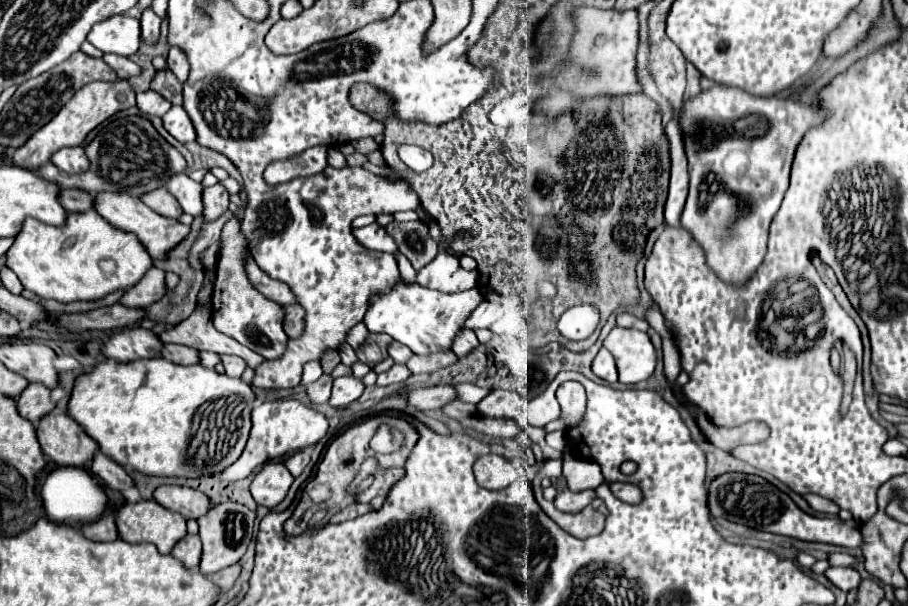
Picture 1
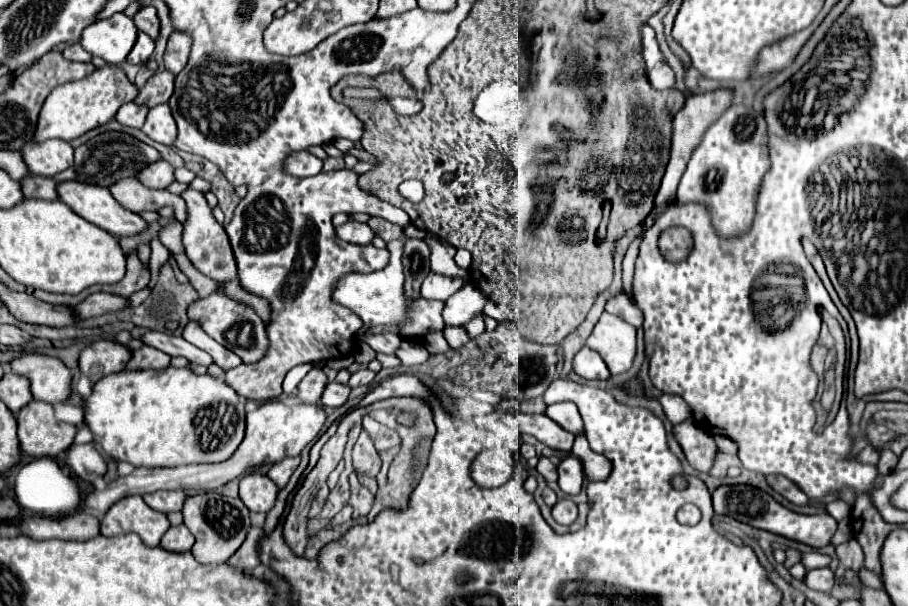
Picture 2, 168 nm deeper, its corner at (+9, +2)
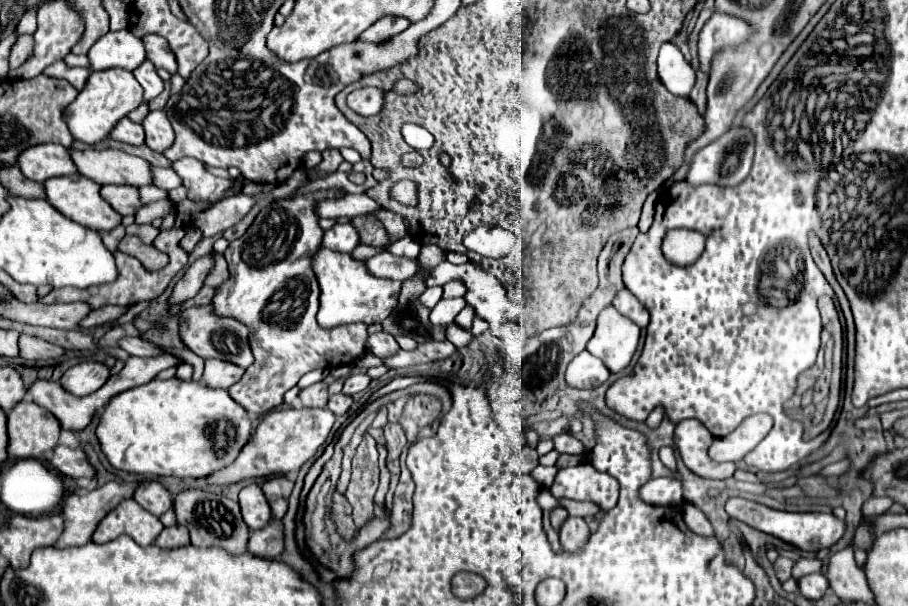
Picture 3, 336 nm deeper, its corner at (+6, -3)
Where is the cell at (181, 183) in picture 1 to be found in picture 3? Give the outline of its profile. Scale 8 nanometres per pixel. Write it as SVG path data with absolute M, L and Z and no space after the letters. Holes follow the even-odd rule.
M70 150L70 158L78 174L96 184L152 184L150 164L138 156L120 150Z

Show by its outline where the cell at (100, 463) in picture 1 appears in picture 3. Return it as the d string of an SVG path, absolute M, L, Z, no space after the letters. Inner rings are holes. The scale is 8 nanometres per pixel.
M58 444L52 450L50 464L60 474L70 476L70 478L92 478L94 476L94 468L86 460L86 454L82 450L72 450L72 448L64 446L64 444Z

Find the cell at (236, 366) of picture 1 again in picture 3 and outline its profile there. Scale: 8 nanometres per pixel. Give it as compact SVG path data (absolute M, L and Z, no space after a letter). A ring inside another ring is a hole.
M124 336L118 340L118 346L122 350L126 350L130 356L158 356L162 354L152 342L144 340L144 338L130 338L130 336Z

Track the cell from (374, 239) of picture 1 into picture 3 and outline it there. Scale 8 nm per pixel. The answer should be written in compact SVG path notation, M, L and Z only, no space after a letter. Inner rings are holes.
M334 224L330 230L324 232L322 244L328 246L330 250L340 250L340 252L352 252L360 240L360 236L356 234L356 228L352 224Z

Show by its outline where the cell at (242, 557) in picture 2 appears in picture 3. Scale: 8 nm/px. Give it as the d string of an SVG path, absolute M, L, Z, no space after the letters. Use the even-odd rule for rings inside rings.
M272 518L262 530L256 530L248 538L248 552L262 558L280 558L284 552L284 526L282 520Z

